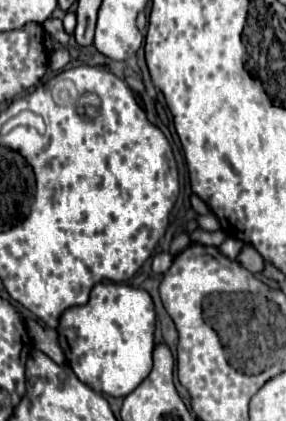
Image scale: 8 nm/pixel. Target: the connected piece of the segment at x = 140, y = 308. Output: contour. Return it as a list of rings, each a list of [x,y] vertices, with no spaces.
[[[97,283],[85,305],[69,307],[59,321],[59,345],[73,373],[97,393],[125,397],[151,371],[155,307],[147,291],[123,283]]]

